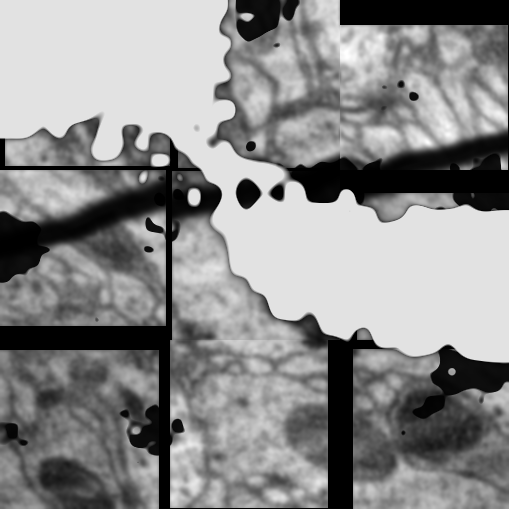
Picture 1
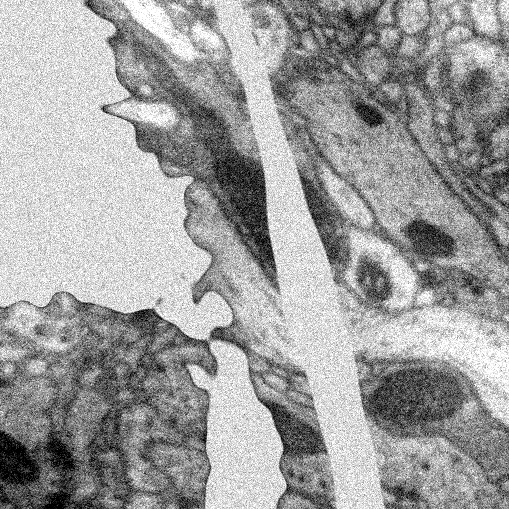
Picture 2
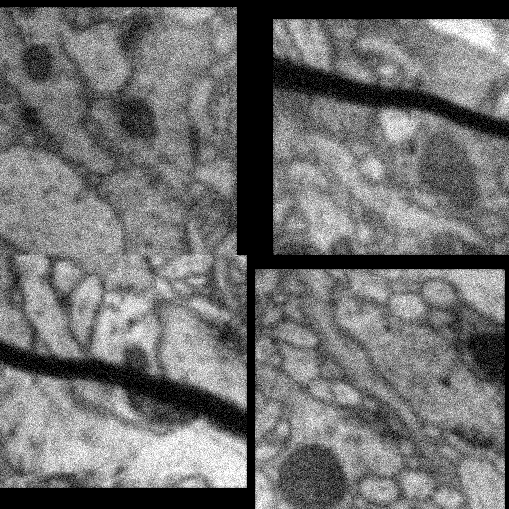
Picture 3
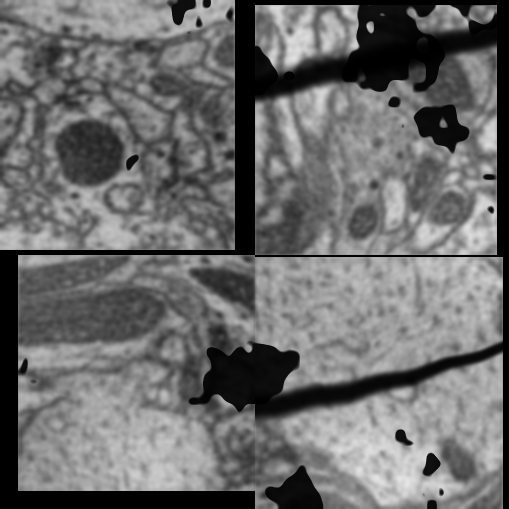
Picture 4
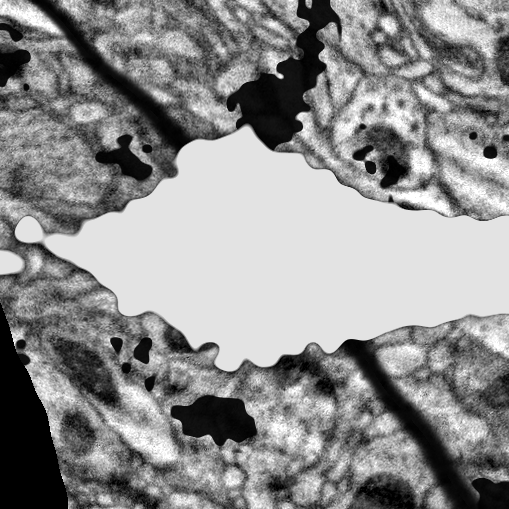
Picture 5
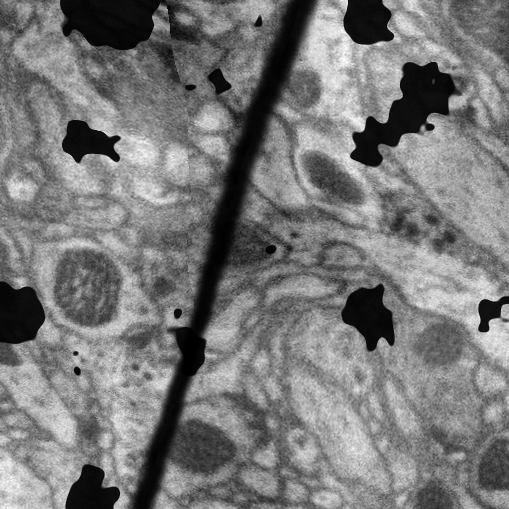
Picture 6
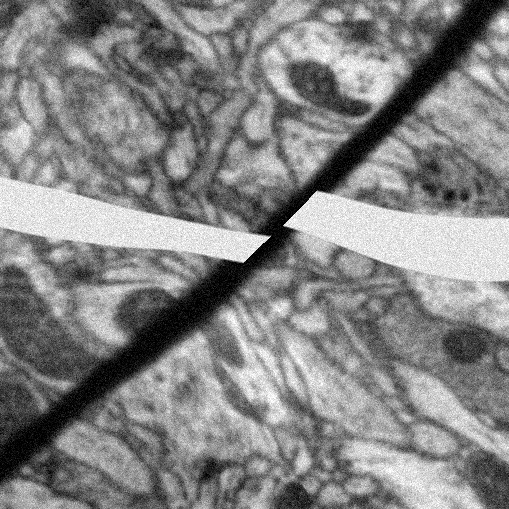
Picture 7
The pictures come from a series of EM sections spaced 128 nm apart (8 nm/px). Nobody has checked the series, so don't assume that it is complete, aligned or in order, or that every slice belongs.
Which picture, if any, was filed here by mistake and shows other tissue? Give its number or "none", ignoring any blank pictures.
4

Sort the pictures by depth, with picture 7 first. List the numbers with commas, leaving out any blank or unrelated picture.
7, 6, 5, 3, 2, 1

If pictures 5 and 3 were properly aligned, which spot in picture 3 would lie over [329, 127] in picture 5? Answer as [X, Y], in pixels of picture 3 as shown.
[68, 316]

